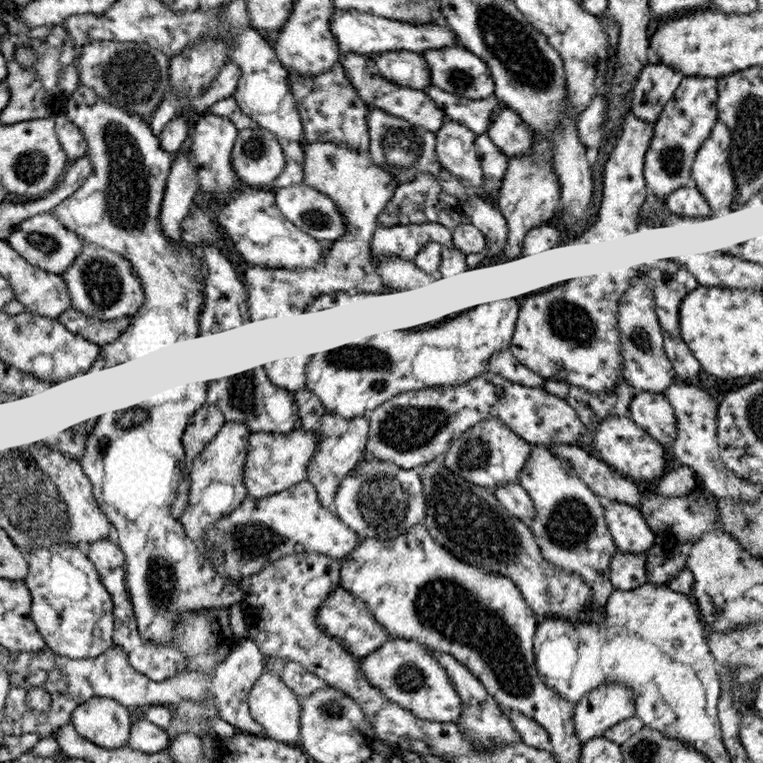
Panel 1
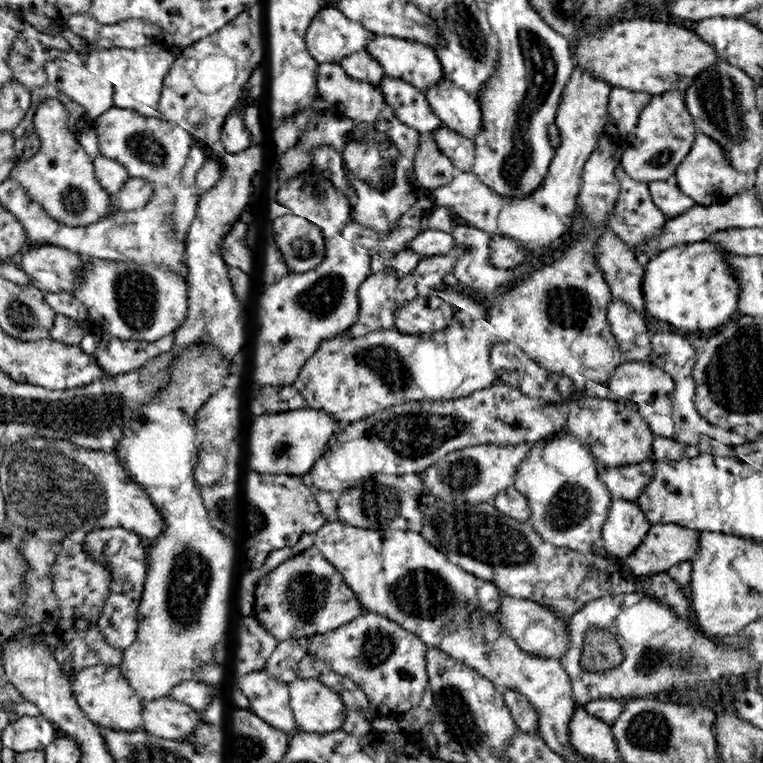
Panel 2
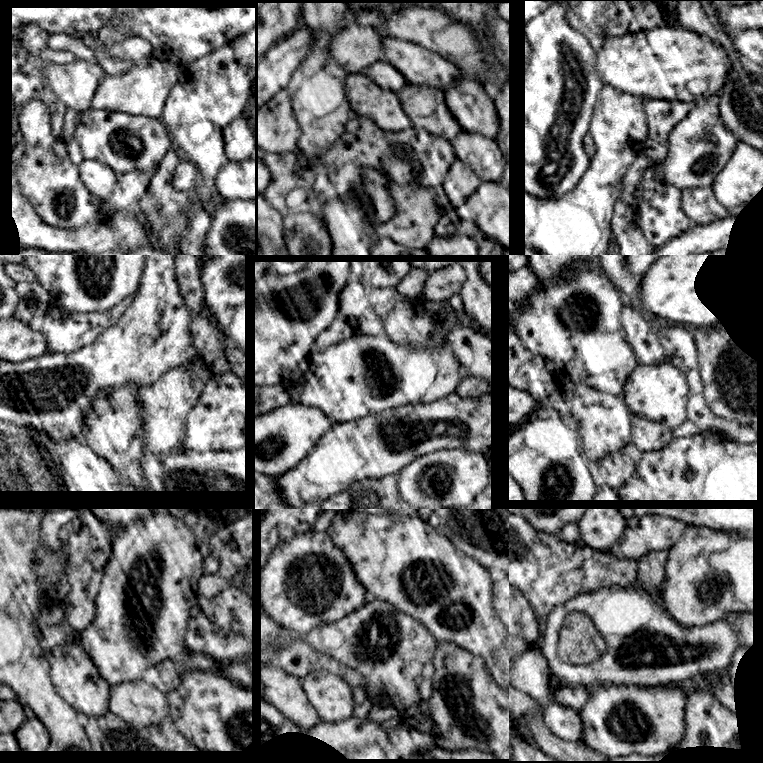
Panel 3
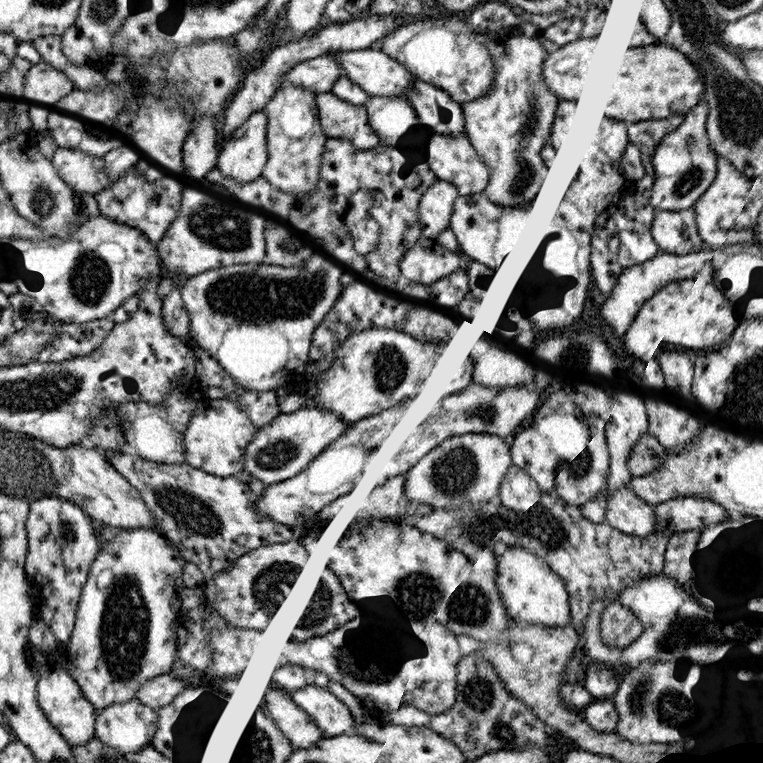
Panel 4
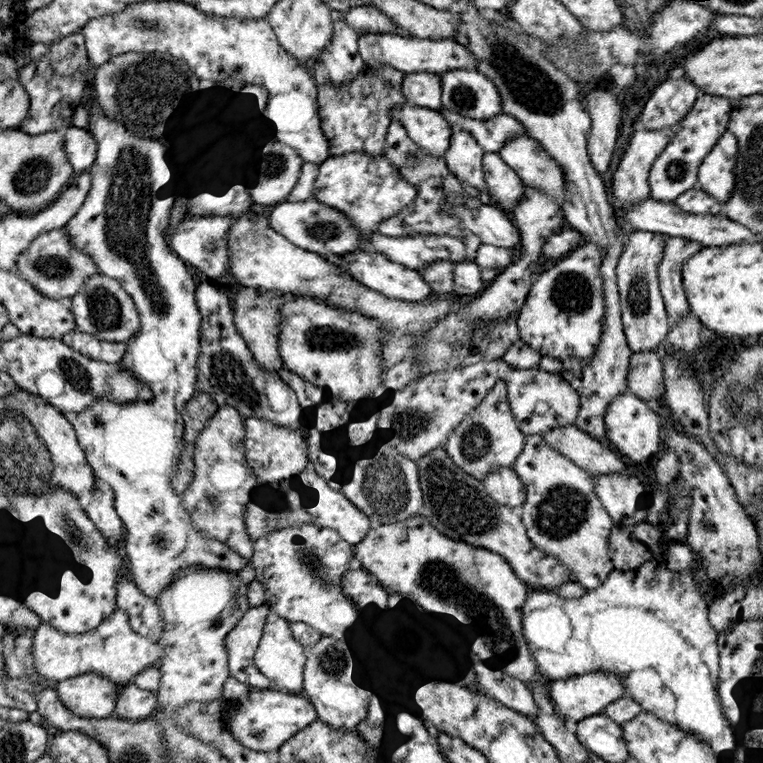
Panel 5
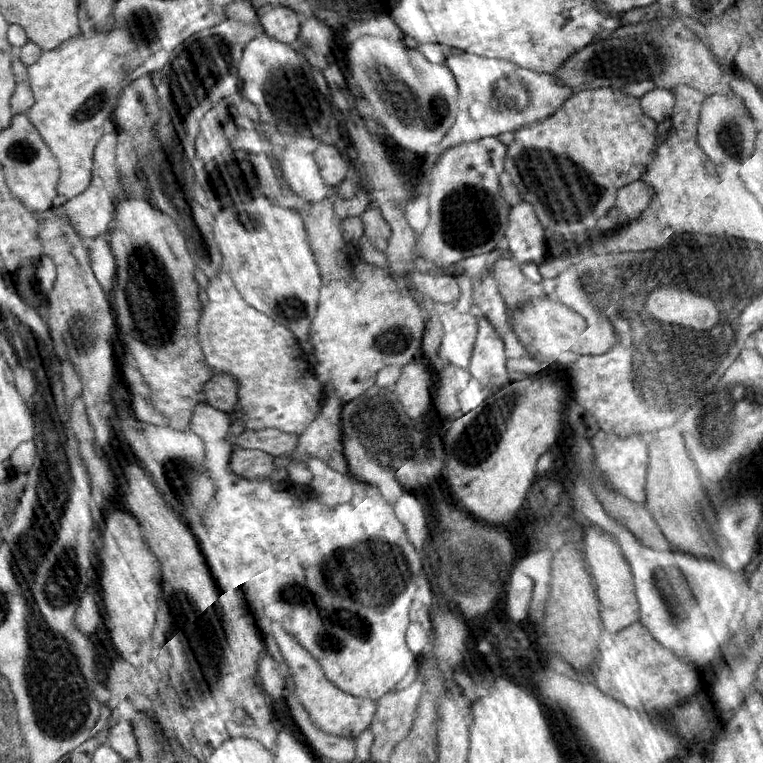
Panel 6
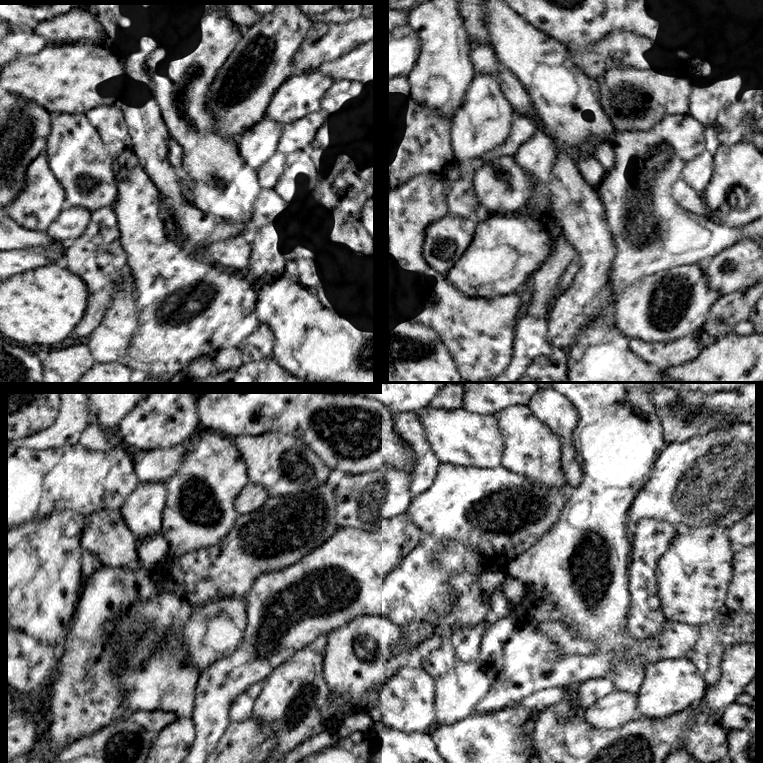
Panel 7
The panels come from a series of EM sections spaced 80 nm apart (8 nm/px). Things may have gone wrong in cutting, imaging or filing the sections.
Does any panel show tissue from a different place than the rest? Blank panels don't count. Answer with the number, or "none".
6

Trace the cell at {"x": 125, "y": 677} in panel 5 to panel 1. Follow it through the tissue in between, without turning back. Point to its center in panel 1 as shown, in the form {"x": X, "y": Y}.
{"x": 228, "y": 687}

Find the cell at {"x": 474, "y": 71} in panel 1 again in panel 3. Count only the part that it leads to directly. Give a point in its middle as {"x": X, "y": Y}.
{"x": 419, "y": 66}

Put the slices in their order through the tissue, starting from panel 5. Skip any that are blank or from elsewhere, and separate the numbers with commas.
5, 1, 7, 2, 3, 4

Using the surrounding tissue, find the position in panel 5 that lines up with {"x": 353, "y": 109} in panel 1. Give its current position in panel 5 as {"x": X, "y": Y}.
{"x": 369, "y": 128}

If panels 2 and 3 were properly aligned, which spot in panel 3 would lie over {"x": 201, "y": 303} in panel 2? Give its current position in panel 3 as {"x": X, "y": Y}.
{"x": 156, "y": 277}

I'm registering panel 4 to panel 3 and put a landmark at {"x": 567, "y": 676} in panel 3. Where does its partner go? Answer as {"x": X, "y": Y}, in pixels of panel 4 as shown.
{"x": 610, "y": 665}

